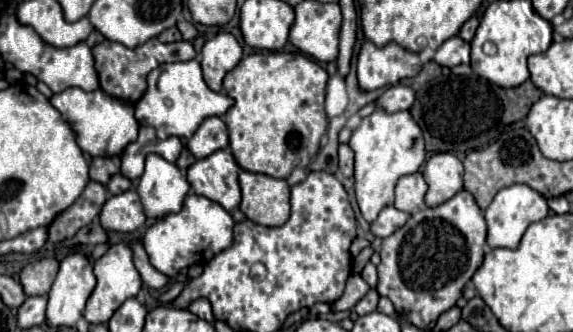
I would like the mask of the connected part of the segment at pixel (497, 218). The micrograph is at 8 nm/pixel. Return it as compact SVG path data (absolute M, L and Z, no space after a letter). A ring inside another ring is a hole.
M513 184L509 188L499 190L499 194L493 198L489 208L485 210L485 220L487 220L487 244L491 248L519 248L521 238L529 224L543 220L549 214L547 200L531 190L529 186L523 184Z

